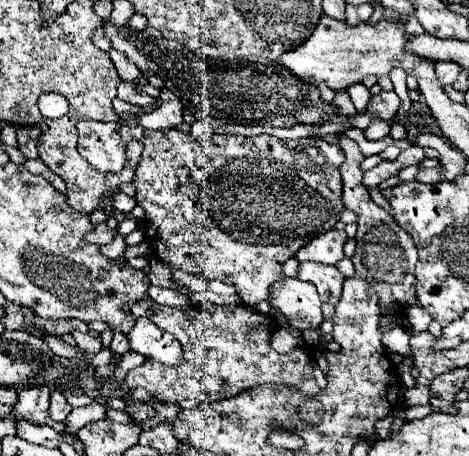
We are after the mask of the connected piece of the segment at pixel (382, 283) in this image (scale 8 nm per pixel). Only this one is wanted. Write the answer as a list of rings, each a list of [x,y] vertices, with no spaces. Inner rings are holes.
[[[338,134],[338,146],[344,150],[346,160],[340,166],[342,172],[342,202],[348,210],[352,210],[358,216],[358,232],[356,232],[356,252],[352,256],[354,268],[358,276],[364,276],[376,288],[380,296],[380,308],[382,312],[396,312],[398,316],[404,316],[406,302],[414,298],[414,266],[418,262],[414,240],[394,222],[394,218],[376,206],[368,194],[368,188],[362,184],[364,172],[360,170],[360,162],[364,160],[358,144],[350,140],[346,134]]]

